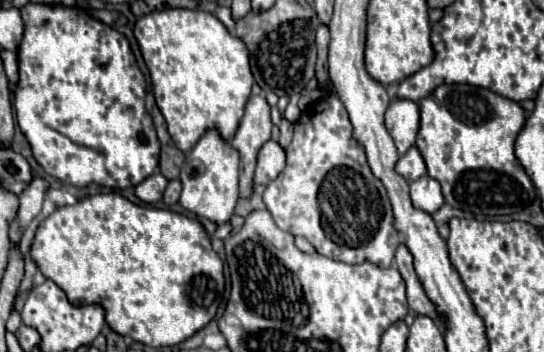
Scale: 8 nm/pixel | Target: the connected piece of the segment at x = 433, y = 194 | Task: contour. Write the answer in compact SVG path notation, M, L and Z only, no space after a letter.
M421 176L417 180L413 180L409 184L411 188L411 202L417 210L423 212L437 212L443 204L443 194L441 194L441 186L437 180L429 178L429 176Z

